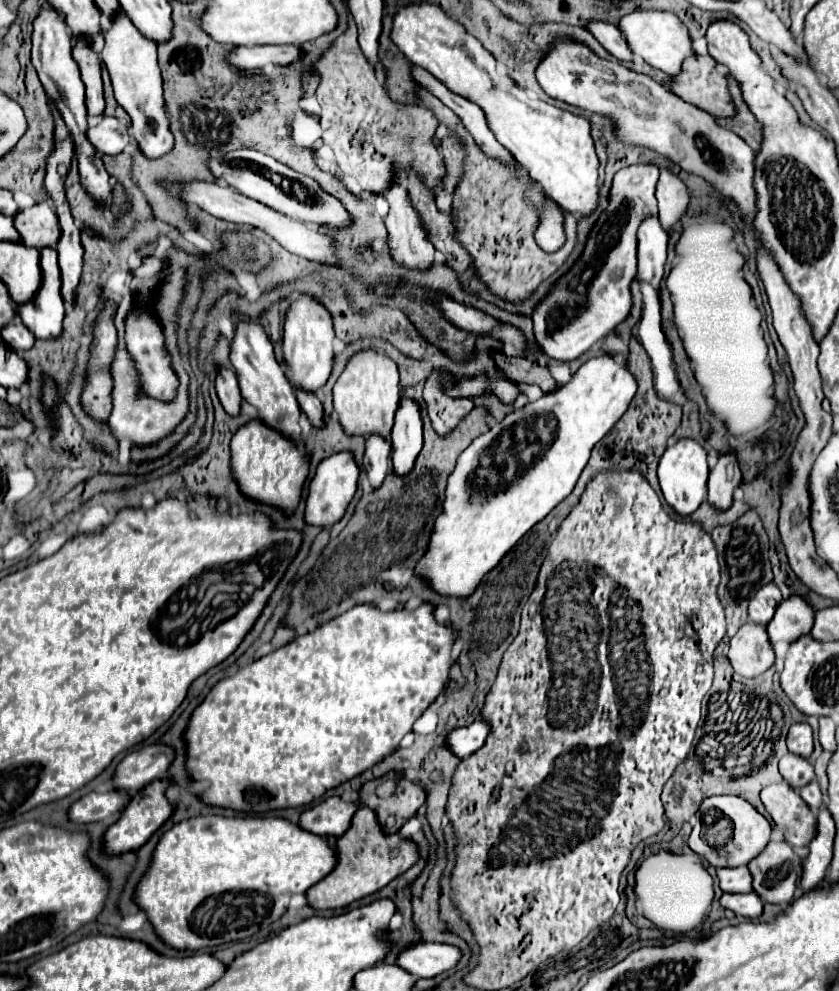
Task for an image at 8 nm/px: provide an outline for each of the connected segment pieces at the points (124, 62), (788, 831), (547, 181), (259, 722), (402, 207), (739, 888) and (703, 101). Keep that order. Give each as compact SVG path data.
M122 9L116 11L116 17L112 17L110 27L102 31L102 37L104 37L102 61L110 73L116 101L132 117L132 135L140 143L140 149L144 151L146 157L150 159L162 157L174 147L174 137L170 133L168 113L164 109L162 77L156 61L156 43L148 41L132 25L132 21L128 21L128 15Z
M786 781L762 789L760 799L788 845L802 847L812 841L816 835L816 815Z
M408 3L398 7L392 19L390 39L412 63L430 71L450 91L480 105L496 139L554 203L574 217L588 217L596 211L600 199L598 157L594 153L588 119L552 107L540 99L530 99L510 77L500 77L492 53L438 5Z
M422 603L414 611L394 611L394 613L382 613L374 605L356 605L350 611L334 617L332 621L324 623L316 631L306 633L304 637L298 637L278 651L272 651L270 655L242 667L234 677L222 679L216 683L210 693L204 697L204 701L192 711L192 717L182 733L182 739L186 743L186 771L188 777L198 781L208 781L210 787L200 791L200 799L206 805L222 807L222 809L234 809L240 813L268 813L276 809L288 809L288 807L304 807L310 805L314 799L322 797L328 789L334 789L352 777L360 775L368 767L382 761L398 743L400 739L412 731L414 721L422 715L422 711L444 691L448 673L452 667L452 641L454 641L454 629L448 629L444 625L438 625L434 619L434 607L428 603Z
M398 169L396 177L394 177L394 185L392 189L388 189L386 193L386 201L390 205L390 211L384 219L386 229L388 229L388 249L390 249L390 257L406 269L414 269L414 271L428 271L434 263L434 253L436 249L432 247L432 243L426 239L426 231L420 225L420 217L418 211L412 207L410 199L408 199L408 191L404 189L402 181L406 179L406 175Z
M746 867L718 869L718 885L724 893L750 893L752 877Z
M692 55L692 57L688 57L688 61L684 61L678 75L668 77L668 89L670 89L670 93L680 97L682 101L686 101L694 107L700 107L702 111L710 113L712 117L728 119L728 117L736 115L736 105L734 105L732 95L728 91L726 75L716 71L716 65L718 63L710 55Z

